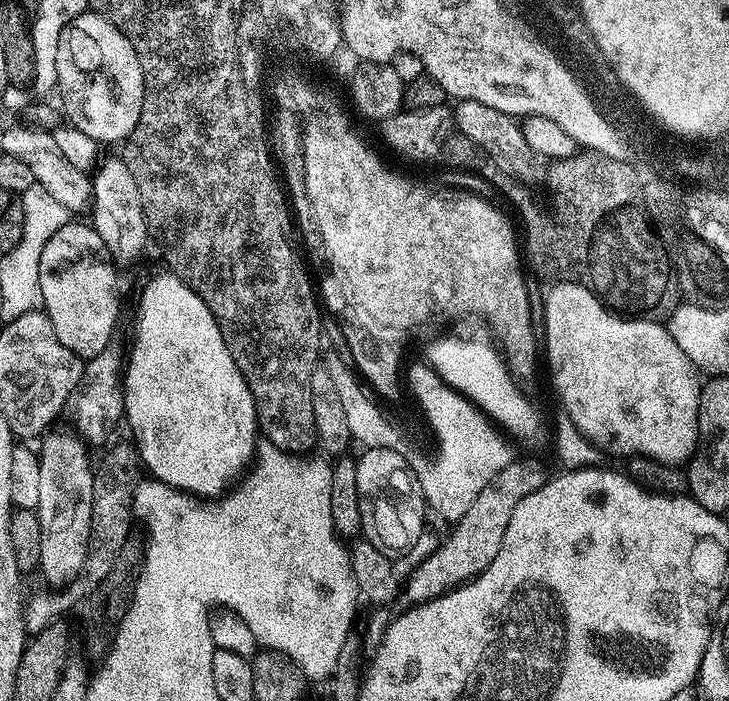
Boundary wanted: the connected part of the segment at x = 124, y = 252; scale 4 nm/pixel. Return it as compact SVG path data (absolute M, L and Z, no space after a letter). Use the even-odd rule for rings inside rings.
M123 159L104 160L99 164L100 161L90 176L92 181L90 224L101 236L113 261L132 260L147 246L148 236L150 240L150 229L142 210L142 198L138 194L138 182L134 182L130 170L126 170Z

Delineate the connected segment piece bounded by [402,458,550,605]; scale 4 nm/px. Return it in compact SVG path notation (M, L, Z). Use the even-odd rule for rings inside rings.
M513 459L495 478L474 498L474 506L466 510L462 519L455 521L452 533L439 541L439 547L435 552L425 558L413 572L408 575L402 592L412 599L413 605L424 604L427 600L433 600L443 596L446 592L468 583L473 576L480 575L494 562L494 554L502 546L502 538L506 534L506 528L510 526L510 516L514 514L514 506L530 494L528 488L538 490L549 480L550 472L544 469L540 460Z

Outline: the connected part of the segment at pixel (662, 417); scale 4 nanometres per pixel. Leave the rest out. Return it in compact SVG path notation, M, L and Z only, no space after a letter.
M556 282L547 289L544 297L544 338L543 347L548 347L548 364L552 367L552 384L564 403L567 419L574 422L574 426L584 435L585 441L591 442L597 449L609 448L616 456L627 458L637 454L649 456L652 460L658 460L663 464L683 465L690 459L696 450L696 439L698 438L698 402L700 401L700 390L702 387L701 377L688 372L688 360L680 356L676 344L660 332L652 321L648 324L632 324L623 315L617 314L607 308L599 297L587 286L577 282Z

